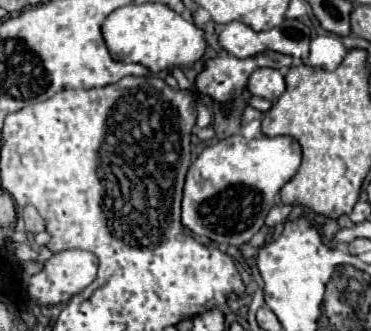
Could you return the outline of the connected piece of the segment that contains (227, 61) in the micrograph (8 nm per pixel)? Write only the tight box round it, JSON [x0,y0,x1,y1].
[195,52,293,102]

